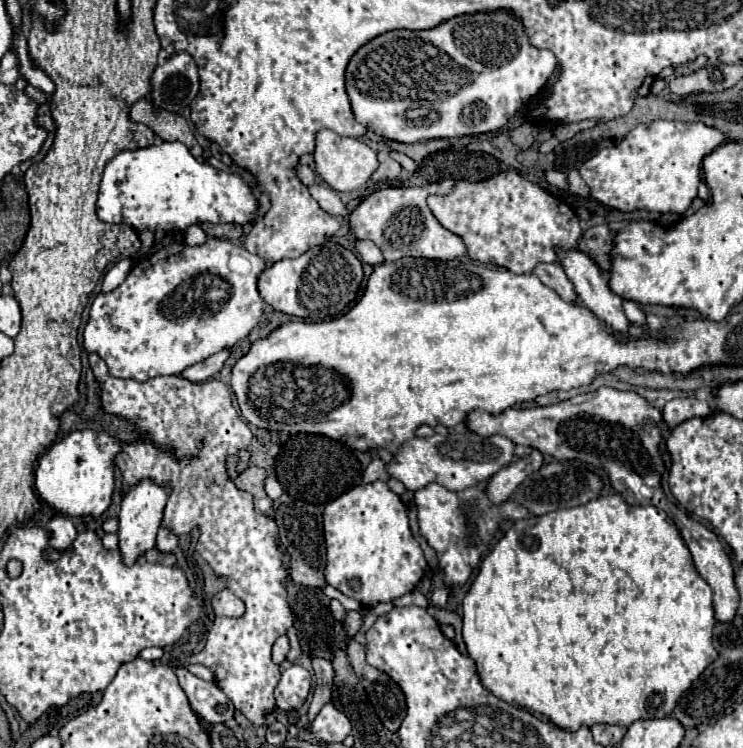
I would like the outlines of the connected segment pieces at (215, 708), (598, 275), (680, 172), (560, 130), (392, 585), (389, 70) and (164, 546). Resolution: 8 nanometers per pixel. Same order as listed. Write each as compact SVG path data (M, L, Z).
M185 667L175 669L179 677L179 685L185 691L191 709L199 713L205 721L209 723L231 723L235 707L231 699L213 683L213 681L203 681L195 675L191 675Z
M573 247L573 249L555 249L557 257L559 257L559 265L565 269L569 281L575 287L577 299L581 299L581 303L585 303L585 307L589 307L603 323L609 323L609 327L613 327L613 331L621 331L625 333L625 327L629 327L629 319L625 319L623 307L621 307L621 297L617 293L611 291L609 287L609 273L601 271L599 265L581 249Z
M653 121L637 125L621 143L601 149L581 165L579 173L591 189L591 197L607 207L683 215L697 197L703 159L727 141L725 133L703 123Z
M595 119L583 120L579 123L568 123L557 126L553 134L560 143L572 138L576 133L594 127L597 124Z
M385 481L357 485L327 503L323 531L327 545L327 583L343 595L361 601L365 607L381 601L389 603L395 597L411 593L423 577L427 567L423 549L409 529L405 505L389 491Z
M507 11L493 15L461 15L435 29L389 31L363 45L345 73L347 95L355 119L369 131L401 143L419 143L441 137L479 135L501 129L523 105L535 97L555 71L555 55L529 47L527 35Z
M161 527L161 531L157 533L157 549L163 553L169 553L177 547L179 537L169 529L169 527Z

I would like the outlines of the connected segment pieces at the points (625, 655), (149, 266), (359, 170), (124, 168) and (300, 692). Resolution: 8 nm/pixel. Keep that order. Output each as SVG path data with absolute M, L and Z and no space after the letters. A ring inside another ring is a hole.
M617 493L597 497L579 507L559 509L531 521L515 523L481 561L479 573L463 599L463 639L467 645L467 653L477 663L483 687L495 697L525 707L527 711L541 715L543 719L567 731L577 731L583 725L591 727L595 723L629 727L637 719L669 717L679 697L717 659L717 651L713 647L715 623L717 619L711 605L711 587L697 573L691 553L673 519L667 517L663 509L657 509L653 505L627 505Z
M209 237L203 245L173 243L159 249L149 259L139 261L127 279L111 293L99 293L89 311L89 323L83 331L87 353L97 353L109 369L111 377L147 381L157 375L181 375L183 369L207 359L209 355L233 347L257 327L263 315L263 299L257 289L257 279L265 269L265 261L249 255L241 245ZM231 255L243 259L245 269L231 267Z
M323 129L317 133L317 147L315 147L315 165L317 165L317 175L335 191L355 191L359 189L377 169L377 153L367 147L359 139L351 137L341 137L335 131Z
M161 143L137 151L121 151L107 165L99 189L97 215L107 223L127 223L137 231L171 231L199 223L251 225L259 201L249 185L235 173L223 173L197 161L179 143Z
M291 665L283 671L279 685L275 687L275 701L279 709L299 709L311 689L311 673L299 665Z

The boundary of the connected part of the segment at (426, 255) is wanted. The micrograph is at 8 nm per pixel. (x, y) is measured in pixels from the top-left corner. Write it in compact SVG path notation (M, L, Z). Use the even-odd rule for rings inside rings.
M451 179L431 183L427 187L387 187L371 193L351 215L349 215L349 239L369 239L381 251L385 261L397 261L403 257L423 259L455 259L465 255L465 243L455 233L447 231L427 207L431 193L445 193L453 187Z

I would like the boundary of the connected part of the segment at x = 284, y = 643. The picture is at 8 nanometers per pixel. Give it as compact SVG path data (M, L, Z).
M281 635L281 637L275 641L275 645L273 645L273 661L275 661L277 665L281 665L281 663L285 661L287 653L289 653L289 637L287 637L287 635Z

